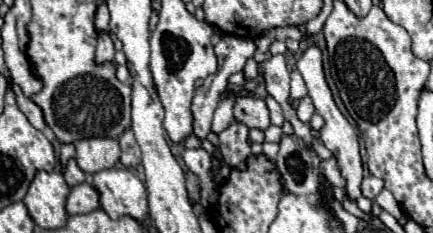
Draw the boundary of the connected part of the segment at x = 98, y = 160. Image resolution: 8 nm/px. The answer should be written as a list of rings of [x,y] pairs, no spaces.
[[[84,139],[76,143],[76,161],[84,173],[98,173],[116,167],[120,161],[120,147],[116,139]]]

